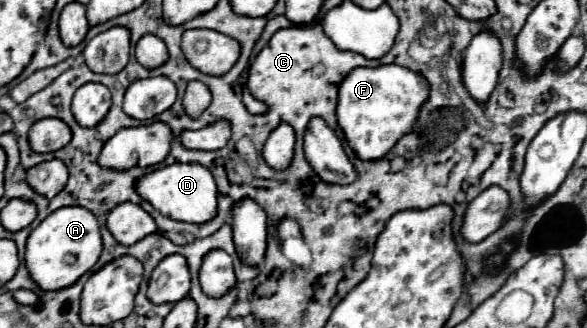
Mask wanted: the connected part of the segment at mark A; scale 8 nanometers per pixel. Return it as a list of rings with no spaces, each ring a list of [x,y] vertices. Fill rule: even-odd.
[[[61,207],[35,227],[27,239],[25,265],[33,281],[45,291],[57,291],[73,285],[83,273],[87,273],[101,255],[99,223],[85,207]],[[73,255],[73,263],[65,263],[63,257]]]

